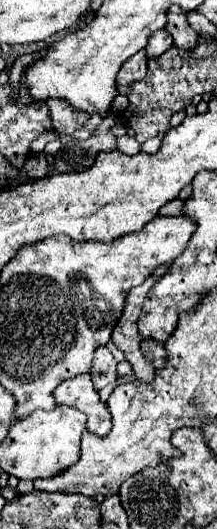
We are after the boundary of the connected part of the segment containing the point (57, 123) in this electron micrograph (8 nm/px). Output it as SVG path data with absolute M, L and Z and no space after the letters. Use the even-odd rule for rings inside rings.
M47 99L45 103L49 105L53 127L57 133L73 135L89 121L89 115L85 111L75 111L65 99Z

